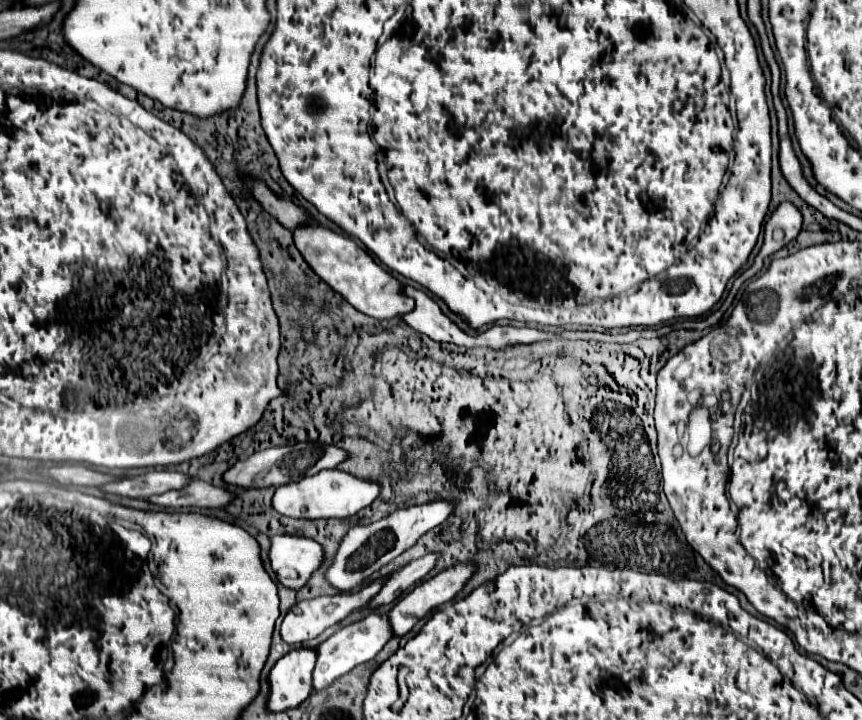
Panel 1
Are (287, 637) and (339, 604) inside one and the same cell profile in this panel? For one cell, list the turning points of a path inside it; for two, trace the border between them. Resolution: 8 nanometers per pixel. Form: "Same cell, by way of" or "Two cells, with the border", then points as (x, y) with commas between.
Same cell, by way of (313, 624), (344, 606)

